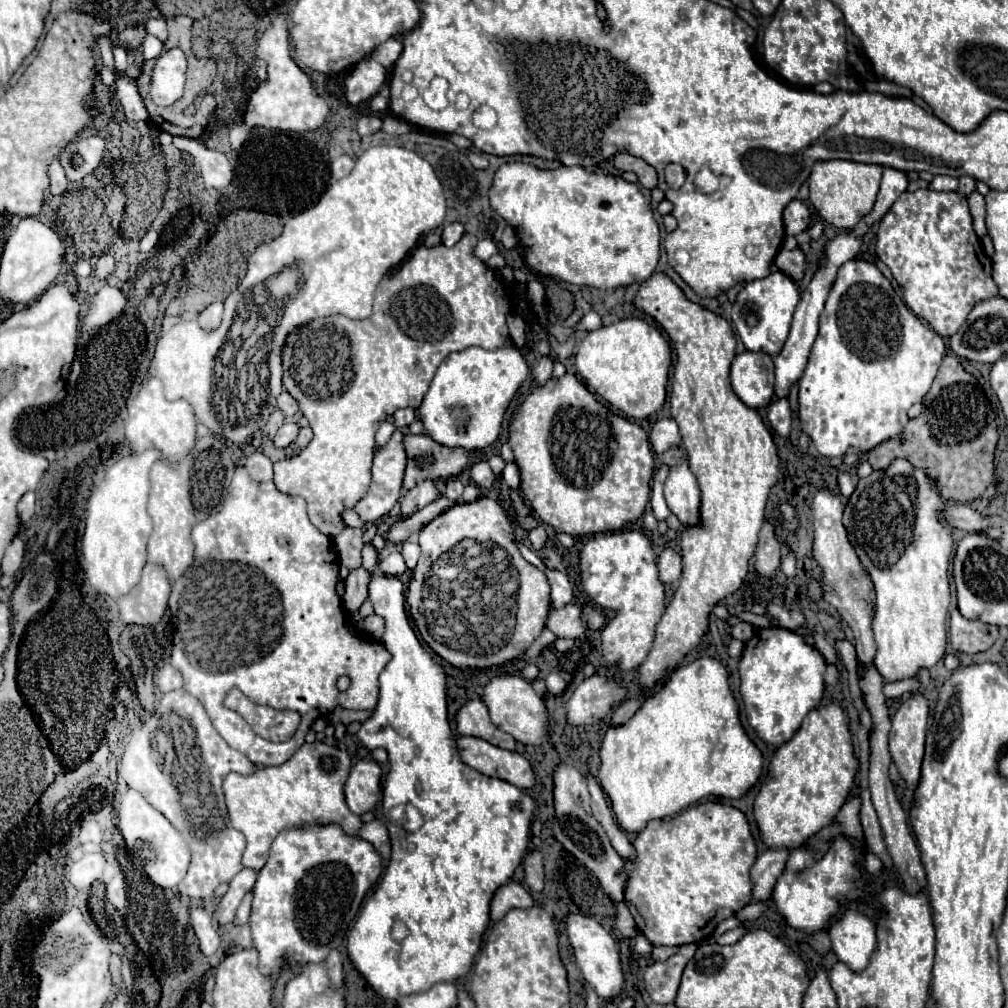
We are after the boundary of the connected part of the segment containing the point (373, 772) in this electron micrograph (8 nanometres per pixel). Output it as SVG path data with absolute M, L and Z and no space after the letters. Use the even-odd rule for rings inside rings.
M361 760L351 768L345 782L347 806L353 814L361 816L375 808L381 800L381 768L373 760Z

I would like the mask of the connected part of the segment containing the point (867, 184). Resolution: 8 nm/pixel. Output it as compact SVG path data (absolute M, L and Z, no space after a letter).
M821 160L811 168L809 184L809 200L821 218L841 230L851 230L855 222L867 210L871 210L871 202L875 202L875 194L879 192L883 168L877 164L861 164L851 160Z

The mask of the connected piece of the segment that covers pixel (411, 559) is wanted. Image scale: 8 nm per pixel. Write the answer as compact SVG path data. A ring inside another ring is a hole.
M403 542L403 556L405 556L405 562L407 562L407 568L413 570L417 566L417 558L419 558L419 548L417 546L407 546L407 542Z

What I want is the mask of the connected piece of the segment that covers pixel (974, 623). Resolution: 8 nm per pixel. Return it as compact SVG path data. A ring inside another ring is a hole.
M957 608L951 612L949 642L953 650L967 652L967 654L983 652L989 646L993 646L997 636L999 636L997 626L989 626L979 620L967 620L959 614ZM989 638L991 638L991 644L989 644Z

